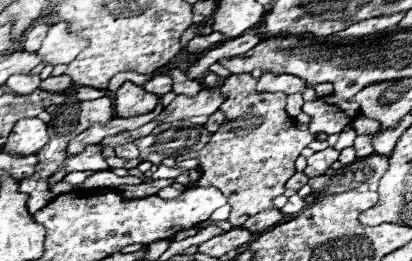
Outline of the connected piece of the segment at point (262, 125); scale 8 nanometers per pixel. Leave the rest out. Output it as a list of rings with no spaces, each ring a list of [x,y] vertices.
[[[232,74],[224,80],[220,92],[226,98],[220,110],[226,120],[218,132],[212,134],[206,148],[196,154],[202,170],[197,186],[216,186],[228,198],[232,206],[228,222],[232,226],[242,226],[246,218],[274,208],[272,200],[284,194],[286,180],[296,172],[296,158],[316,140],[314,134],[302,132],[286,114],[284,94],[258,94],[254,86],[256,80],[252,74]]]

